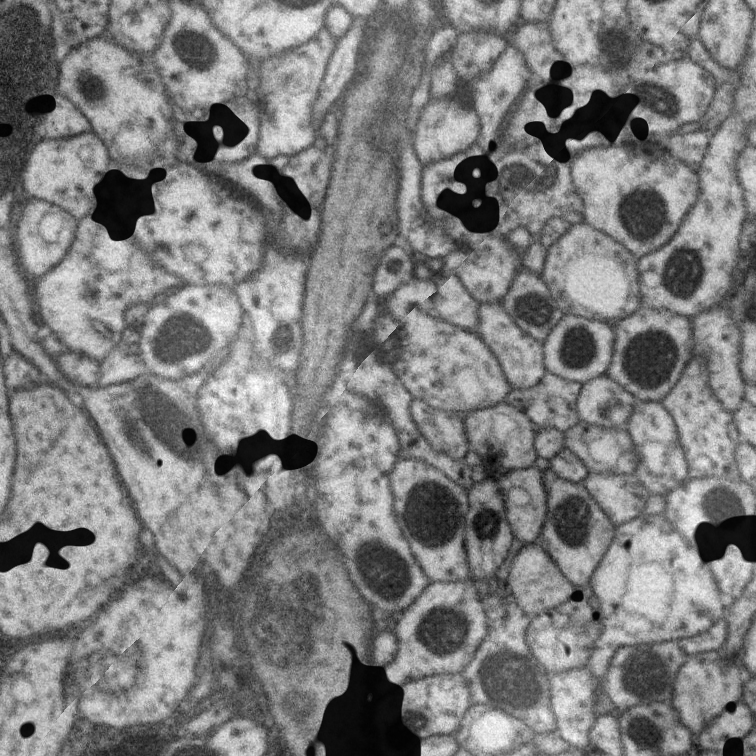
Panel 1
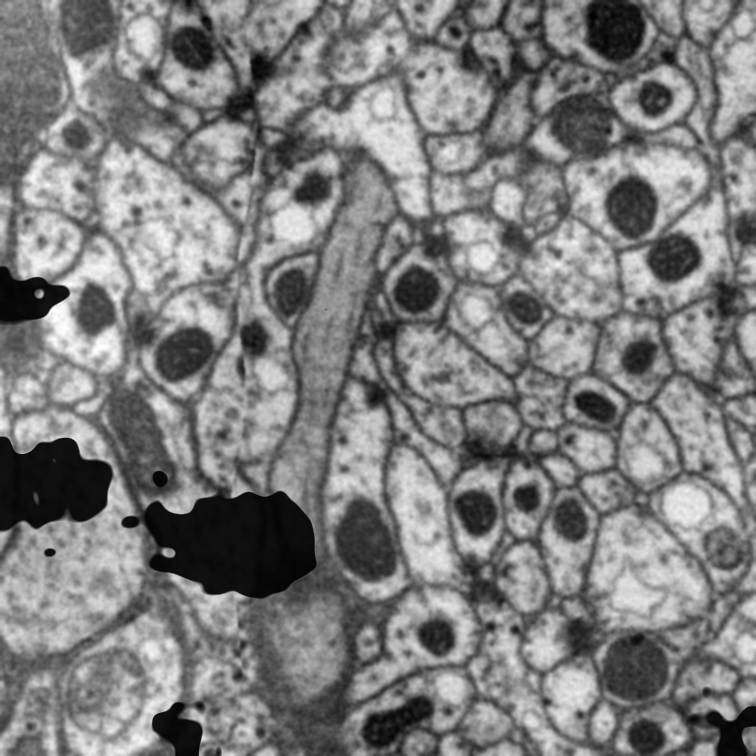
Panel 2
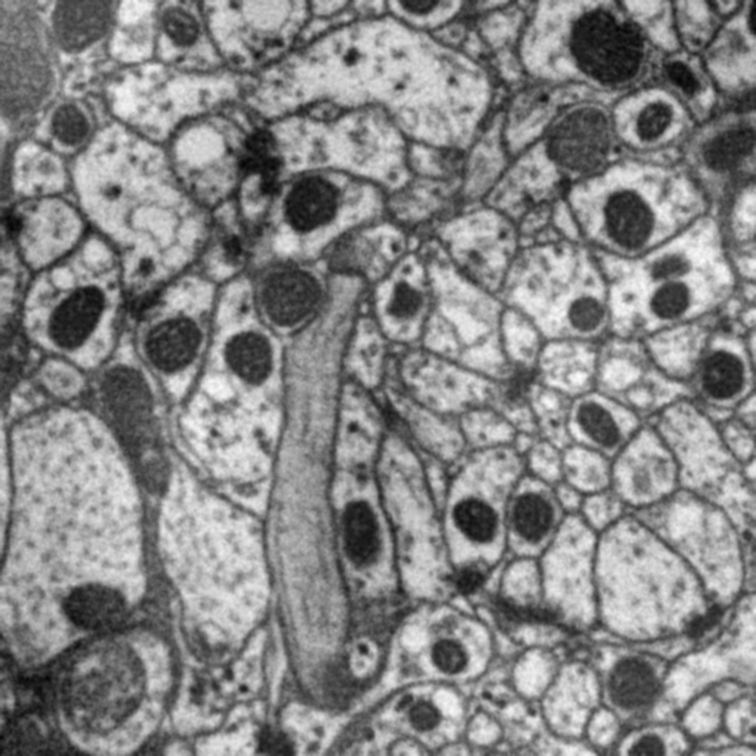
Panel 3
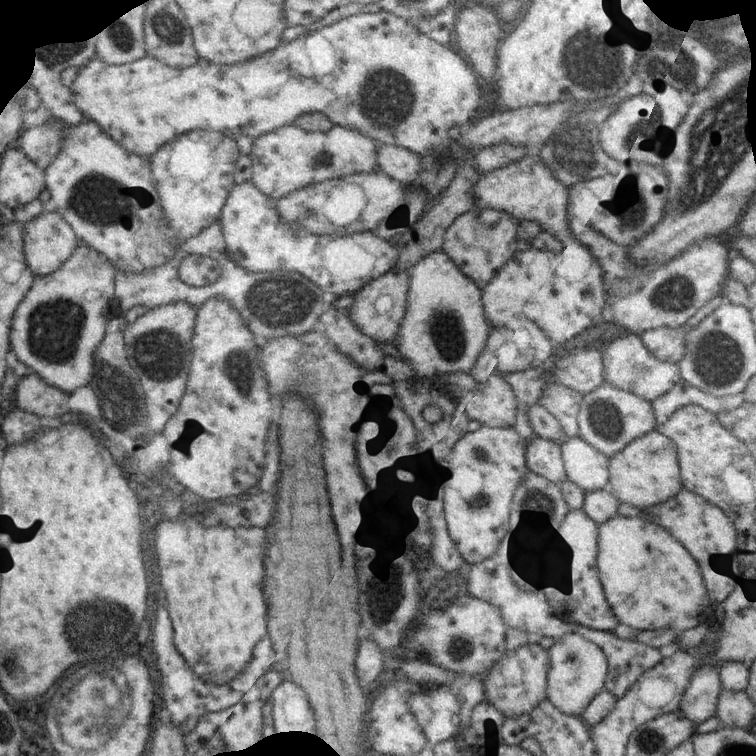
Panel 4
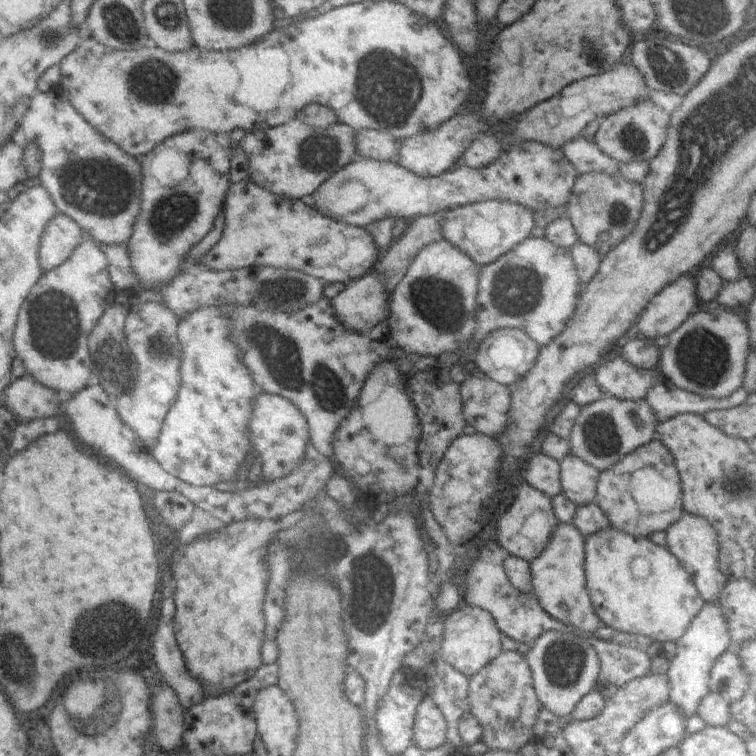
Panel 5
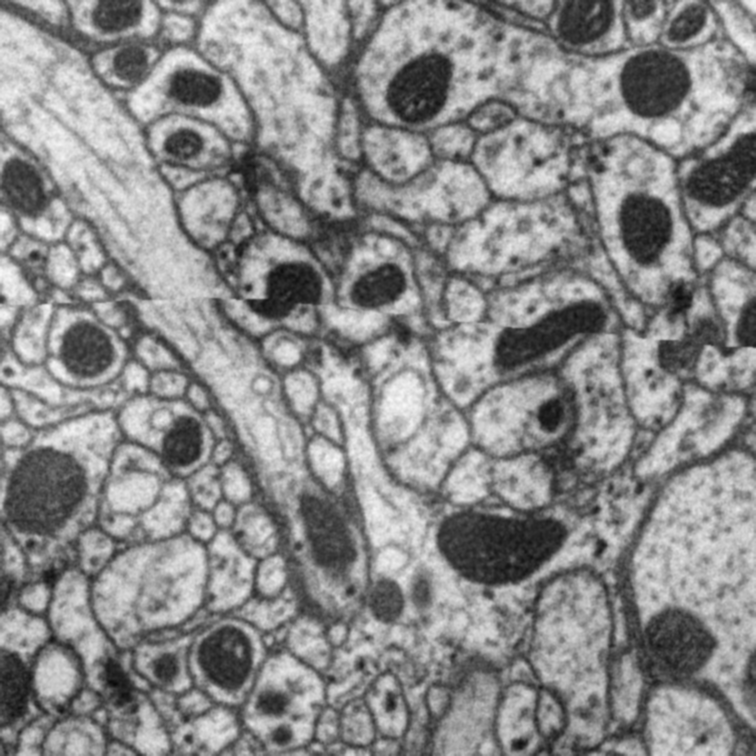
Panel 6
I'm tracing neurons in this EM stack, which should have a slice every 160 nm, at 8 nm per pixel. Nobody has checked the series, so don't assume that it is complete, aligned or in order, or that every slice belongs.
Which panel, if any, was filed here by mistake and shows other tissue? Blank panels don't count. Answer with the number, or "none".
none

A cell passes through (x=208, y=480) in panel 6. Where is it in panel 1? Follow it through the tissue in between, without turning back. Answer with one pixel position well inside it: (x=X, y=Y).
(x=603, y=450)

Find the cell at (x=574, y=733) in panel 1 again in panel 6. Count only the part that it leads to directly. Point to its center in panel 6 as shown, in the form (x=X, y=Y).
(x=224, y=658)

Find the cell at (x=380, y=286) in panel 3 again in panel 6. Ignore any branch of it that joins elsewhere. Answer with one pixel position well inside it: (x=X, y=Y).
(x=465, y=306)

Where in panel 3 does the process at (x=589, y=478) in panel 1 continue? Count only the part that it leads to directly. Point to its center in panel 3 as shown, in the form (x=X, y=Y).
(x=604, y=509)

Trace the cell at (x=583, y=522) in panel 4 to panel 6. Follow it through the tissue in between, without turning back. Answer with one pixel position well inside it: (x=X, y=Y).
(x=230, y=570)

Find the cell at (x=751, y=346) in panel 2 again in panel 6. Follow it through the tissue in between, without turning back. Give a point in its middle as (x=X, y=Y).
(x=5, y=288)

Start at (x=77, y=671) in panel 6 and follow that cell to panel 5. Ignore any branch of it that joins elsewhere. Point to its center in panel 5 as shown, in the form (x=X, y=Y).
(x=728, y=678)

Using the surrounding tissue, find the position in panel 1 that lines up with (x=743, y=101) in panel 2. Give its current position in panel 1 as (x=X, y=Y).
(x=751, y=107)

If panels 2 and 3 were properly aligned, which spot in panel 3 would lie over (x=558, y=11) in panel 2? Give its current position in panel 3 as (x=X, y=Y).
(x=558, y=26)

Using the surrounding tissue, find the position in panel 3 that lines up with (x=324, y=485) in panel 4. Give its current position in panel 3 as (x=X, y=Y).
(x=329, y=477)

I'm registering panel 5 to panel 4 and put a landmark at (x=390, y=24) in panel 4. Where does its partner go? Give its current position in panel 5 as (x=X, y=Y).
(x=395, y=16)

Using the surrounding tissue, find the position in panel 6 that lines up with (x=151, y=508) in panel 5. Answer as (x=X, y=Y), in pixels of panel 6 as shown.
(x=633, y=506)

